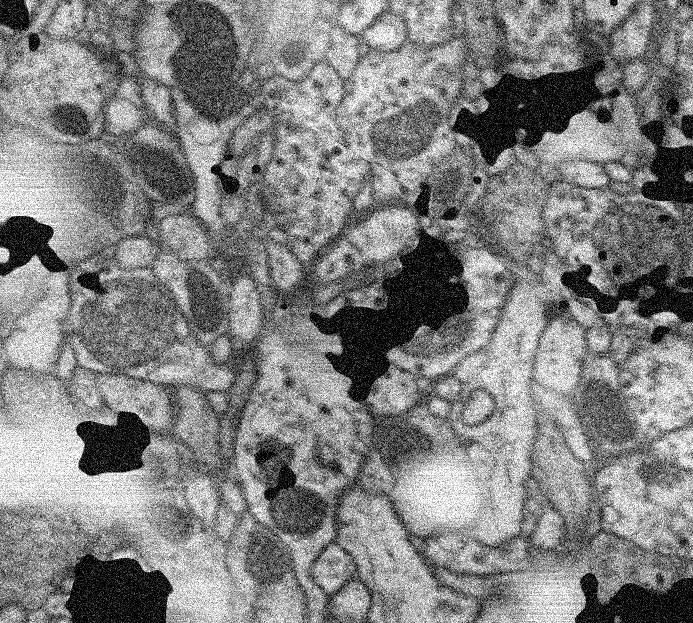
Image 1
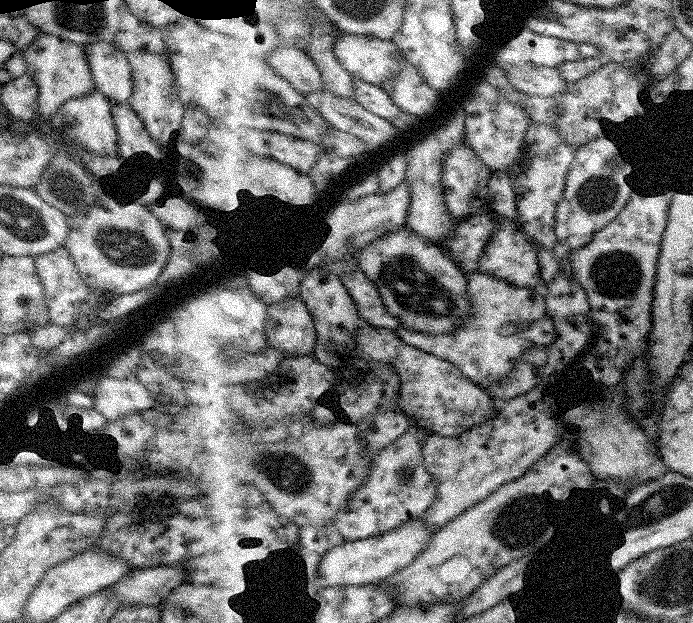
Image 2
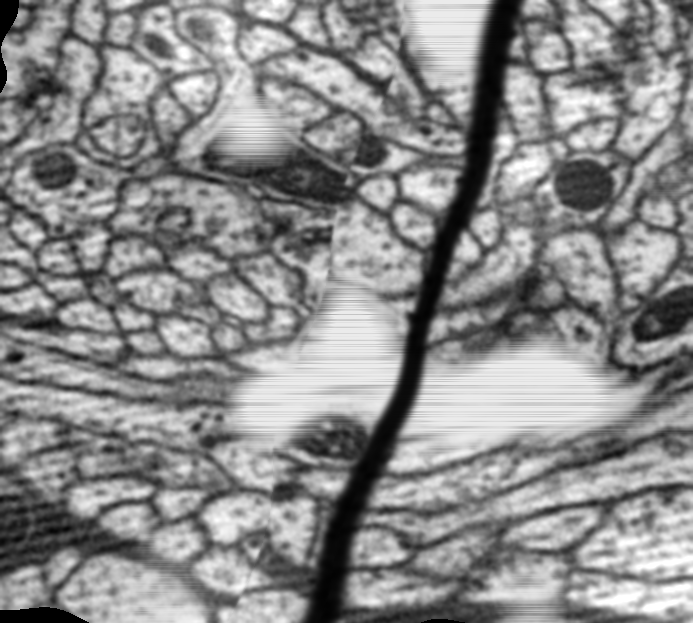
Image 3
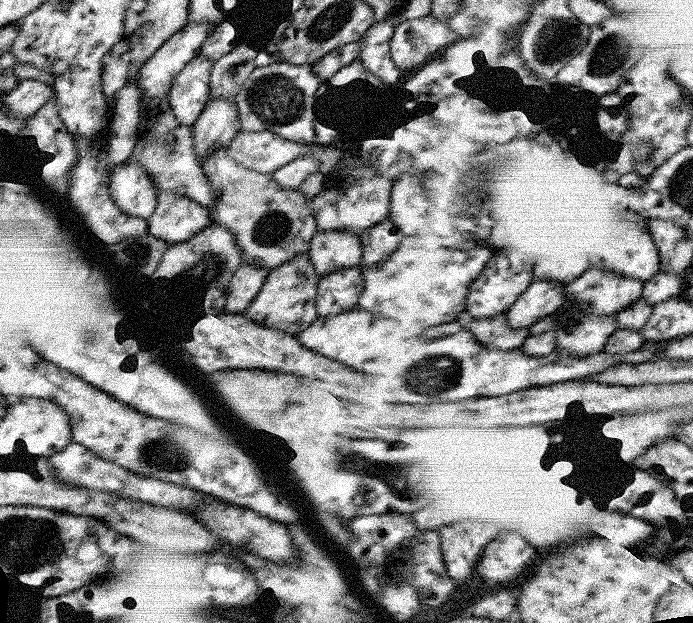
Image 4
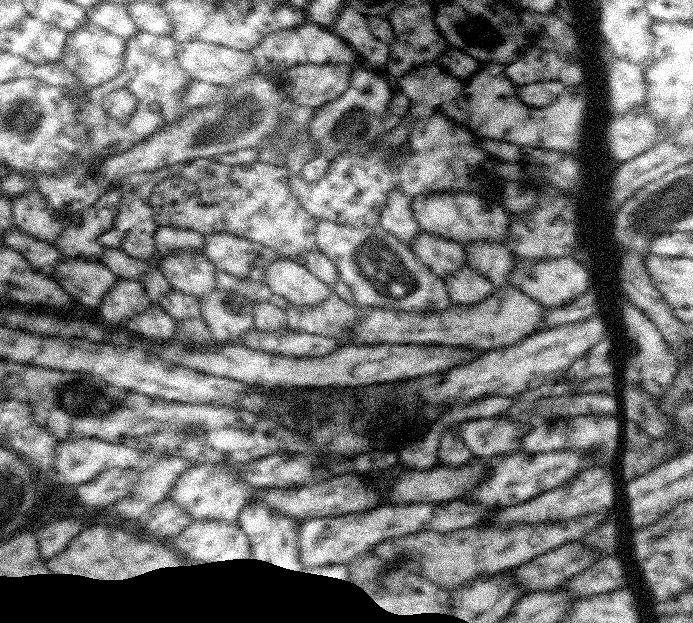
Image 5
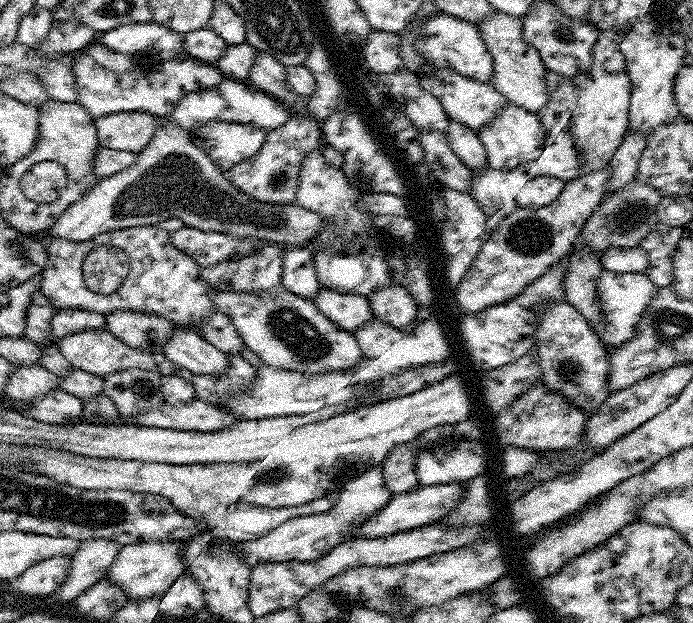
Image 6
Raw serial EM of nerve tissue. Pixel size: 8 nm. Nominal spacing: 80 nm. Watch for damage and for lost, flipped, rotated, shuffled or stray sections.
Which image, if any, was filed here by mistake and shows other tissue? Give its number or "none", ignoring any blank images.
1

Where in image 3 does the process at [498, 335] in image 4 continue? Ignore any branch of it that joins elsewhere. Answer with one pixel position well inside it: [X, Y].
[284, 323]

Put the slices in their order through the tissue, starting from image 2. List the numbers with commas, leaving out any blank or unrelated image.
2, 4, 3, 6, 5

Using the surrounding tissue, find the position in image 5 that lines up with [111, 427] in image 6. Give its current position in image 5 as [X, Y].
[197, 342]

